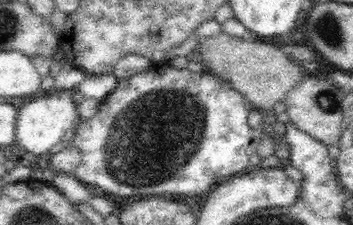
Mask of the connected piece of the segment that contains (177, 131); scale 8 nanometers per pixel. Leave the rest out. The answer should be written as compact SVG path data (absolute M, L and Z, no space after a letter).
M161 61L154 63L148 72L131 76L127 79L118 81L116 88L100 102L98 112L89 120L79 120L75 126L75 137L69 143L69 146L75 147L81 152L81 163L76 166L72 174L87 186L94 186L103 192L104 195L112 196L128 196L130 198L147 198L148 196L198 196L205 190L208 190L213 184L218 185L224 180L234 175L242 174L250 168L248 160L250 156L256 152L261 135L264 132L262 125L256 129L248 126L247 117L252 110L252 105L232 88L232 85L221 81L211 72L204 71L202 73L194 73L188 69L174 68L166 65Z

